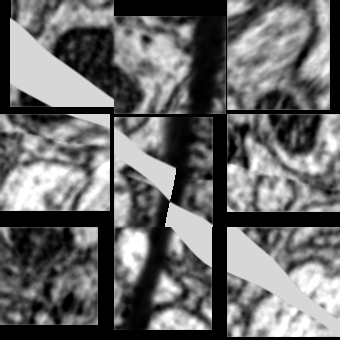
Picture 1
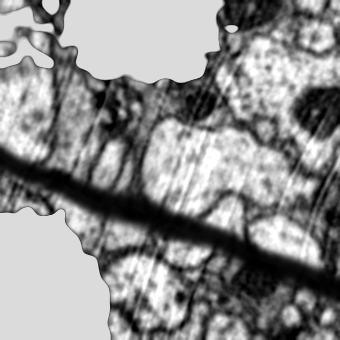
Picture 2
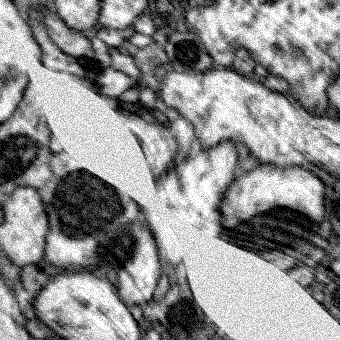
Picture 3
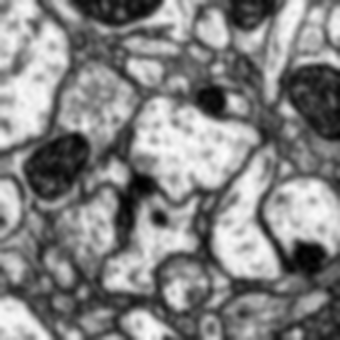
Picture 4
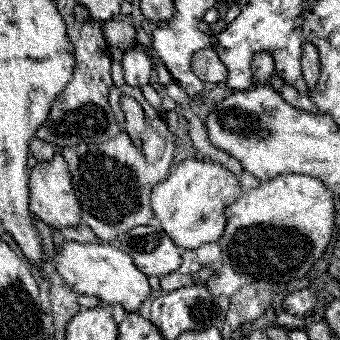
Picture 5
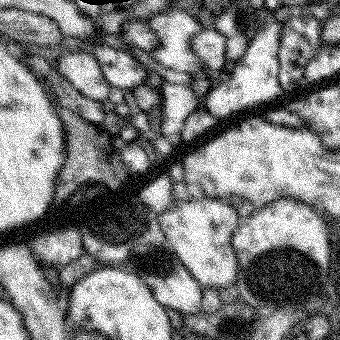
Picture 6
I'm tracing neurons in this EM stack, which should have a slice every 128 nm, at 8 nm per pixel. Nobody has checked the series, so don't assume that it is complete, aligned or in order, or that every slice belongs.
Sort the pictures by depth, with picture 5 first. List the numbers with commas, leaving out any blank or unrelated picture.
5, 6, 3, 2, 1, 4

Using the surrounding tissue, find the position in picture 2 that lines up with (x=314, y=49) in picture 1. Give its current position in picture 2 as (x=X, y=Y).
(x=41, y=143)

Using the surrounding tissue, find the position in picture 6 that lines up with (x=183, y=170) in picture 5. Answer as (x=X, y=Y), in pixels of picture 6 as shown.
(x=175, y=199)

